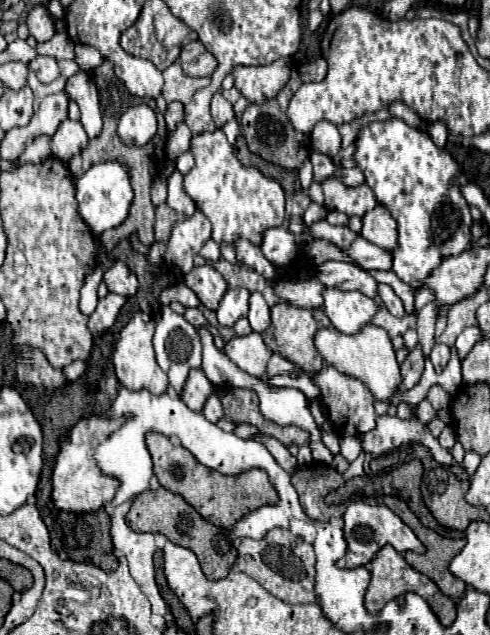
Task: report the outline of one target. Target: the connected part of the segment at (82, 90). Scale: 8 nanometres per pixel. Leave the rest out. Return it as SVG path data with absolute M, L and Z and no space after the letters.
M77 72L71 78L67 78L65 94L69 100L77 102L81 108L81 124L89 138L95 138L101 132L101 110L99 110L99 98L97 88L91 82L87 72Z

